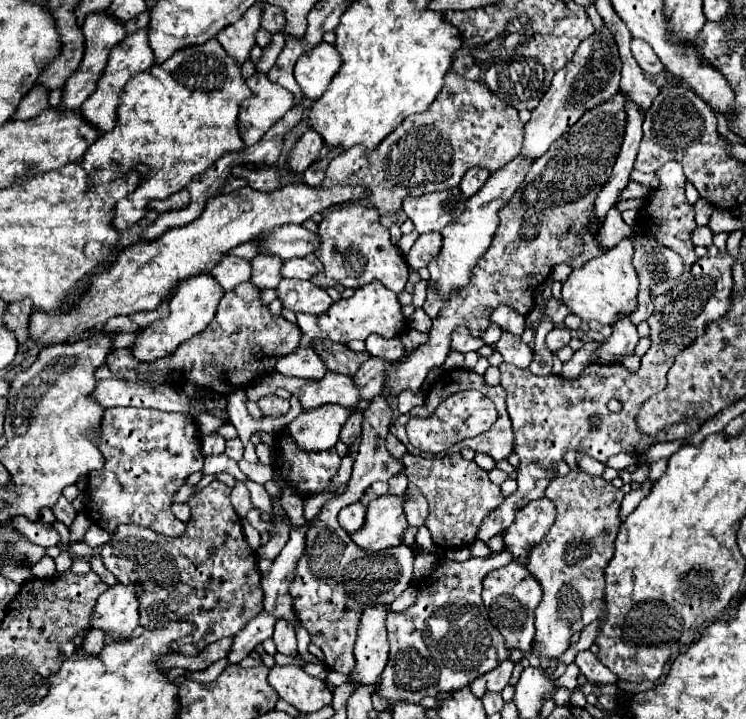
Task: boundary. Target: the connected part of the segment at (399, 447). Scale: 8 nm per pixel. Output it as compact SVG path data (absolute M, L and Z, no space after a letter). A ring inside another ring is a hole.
M388 435L388 439L386 439L386 447L388 447L390 455L394 455L394 459L398 459L398 461L402 461L402 457L406 455L406 447L392 435Z

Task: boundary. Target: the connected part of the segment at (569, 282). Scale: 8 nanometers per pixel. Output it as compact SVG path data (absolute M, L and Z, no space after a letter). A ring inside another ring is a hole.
M624 239L604 257L596 257L586 261L580 269L574 269L562 287L562 303L568 305L570 313L578 315L584 323L600 321L602 325L612 325L618 313L632 313L636 309L638 293L638 277L632 269L632 251L632 243Z

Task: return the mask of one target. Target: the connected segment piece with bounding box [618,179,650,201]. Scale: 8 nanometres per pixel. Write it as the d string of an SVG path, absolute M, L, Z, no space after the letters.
M630 179L630 181L628 181L628 185L626 185L626 189L622 189L622 193L620 193L618 201L624 201L624 199L632 199L632 197L640 199L640 197L646 197L646 195L650 195L650 187L642 185L642 183L634 181L634 179Z

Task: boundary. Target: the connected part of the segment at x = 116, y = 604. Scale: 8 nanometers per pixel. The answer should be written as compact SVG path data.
M116 583L106 593L102 593L94 609L96 621L92 623L92 627L104 629L106 633L112 635L118 633L120 637L132 637L132 631L138 627L140 619L138 615L140 601L136 597L136 589L138 589L136 583L134 585Z

